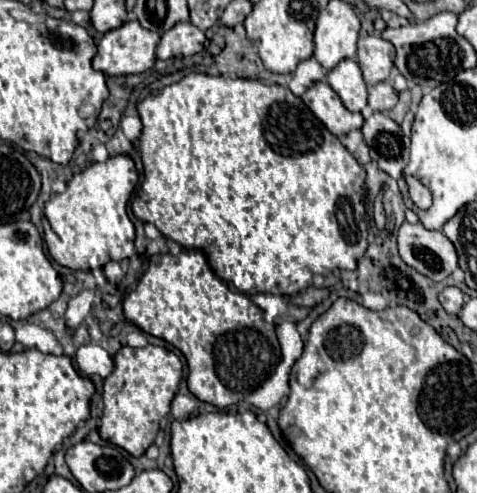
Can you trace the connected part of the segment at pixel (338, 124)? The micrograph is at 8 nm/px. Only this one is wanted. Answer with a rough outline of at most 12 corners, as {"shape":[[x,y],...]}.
{"shape":[[328,83],[302,101],[334,135],[360,129],[364,117],[344,107]]}

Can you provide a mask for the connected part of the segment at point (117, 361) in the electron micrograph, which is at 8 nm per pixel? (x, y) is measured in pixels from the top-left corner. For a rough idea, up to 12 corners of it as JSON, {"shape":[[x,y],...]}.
{"shape":[[122,347],[100,437],[140,457],[170,413],[182,363]]}

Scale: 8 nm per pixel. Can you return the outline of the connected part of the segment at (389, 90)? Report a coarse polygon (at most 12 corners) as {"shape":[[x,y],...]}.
{"shape":[[388,81],[368,87],[372,111],[390,111],[398,93]]}

